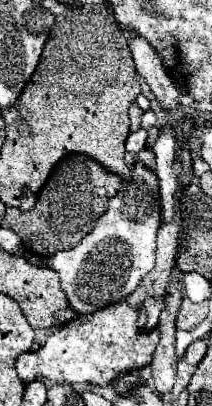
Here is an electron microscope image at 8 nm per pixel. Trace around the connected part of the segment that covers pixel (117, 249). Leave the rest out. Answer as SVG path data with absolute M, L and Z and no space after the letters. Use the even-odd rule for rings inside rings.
M136 164L134 176L108 200L108 208L96 220L92 232L70 250L48 258L48 266L60 274L62 290L78 314L90 314L124 300L136 290L142 276L155 266L156 240L162 225L158 178L152 170Z

